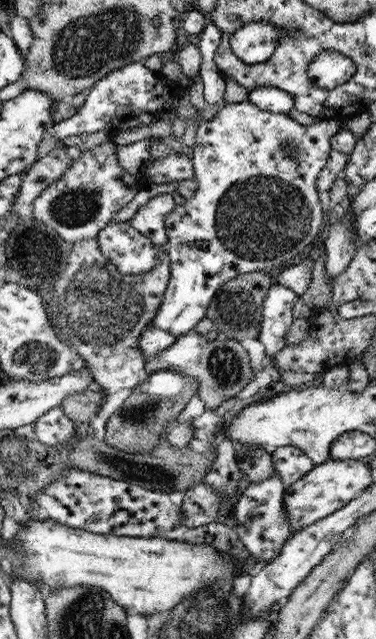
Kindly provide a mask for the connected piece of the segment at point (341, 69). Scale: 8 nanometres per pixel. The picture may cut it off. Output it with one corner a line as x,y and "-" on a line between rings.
322,50
307,67
307,78
319,88
331,90
345,84
357,72
357,65
336,50

